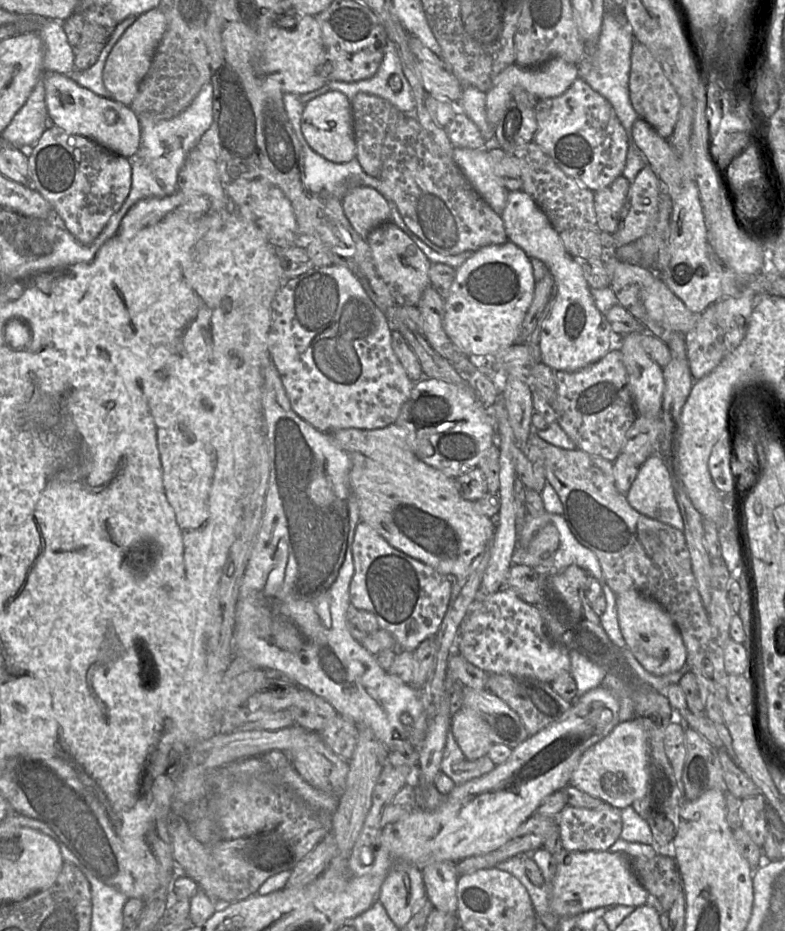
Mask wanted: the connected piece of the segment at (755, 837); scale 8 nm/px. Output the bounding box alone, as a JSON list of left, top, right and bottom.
[741,794,767,847]

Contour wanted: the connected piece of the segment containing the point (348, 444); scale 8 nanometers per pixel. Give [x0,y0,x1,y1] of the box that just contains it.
[328,423,494,578]

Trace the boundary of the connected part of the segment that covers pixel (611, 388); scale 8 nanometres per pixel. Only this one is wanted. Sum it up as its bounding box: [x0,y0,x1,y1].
[552,349,637,462]

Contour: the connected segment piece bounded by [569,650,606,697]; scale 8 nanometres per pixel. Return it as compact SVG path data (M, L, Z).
M569 650L570 673L577 686L577 697L591 689L601 686L606 672L576 650Z

